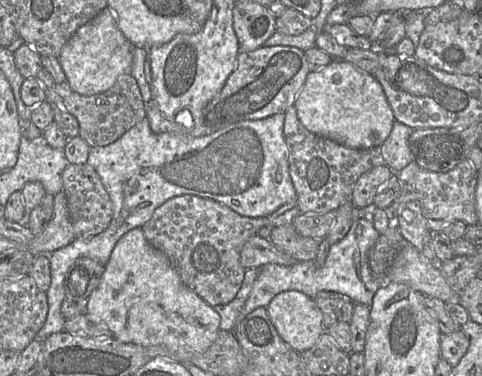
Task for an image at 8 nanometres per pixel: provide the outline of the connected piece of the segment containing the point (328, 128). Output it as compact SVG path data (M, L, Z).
M333 60L320 70L310 72L294 105L298 118L306 129L352 149L381 146L395 121L379 81L343 60Z

